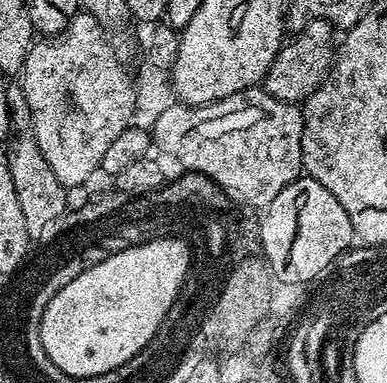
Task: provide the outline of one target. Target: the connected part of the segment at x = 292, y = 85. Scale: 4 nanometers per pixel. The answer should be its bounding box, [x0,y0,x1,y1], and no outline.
[263,16,335,103]

